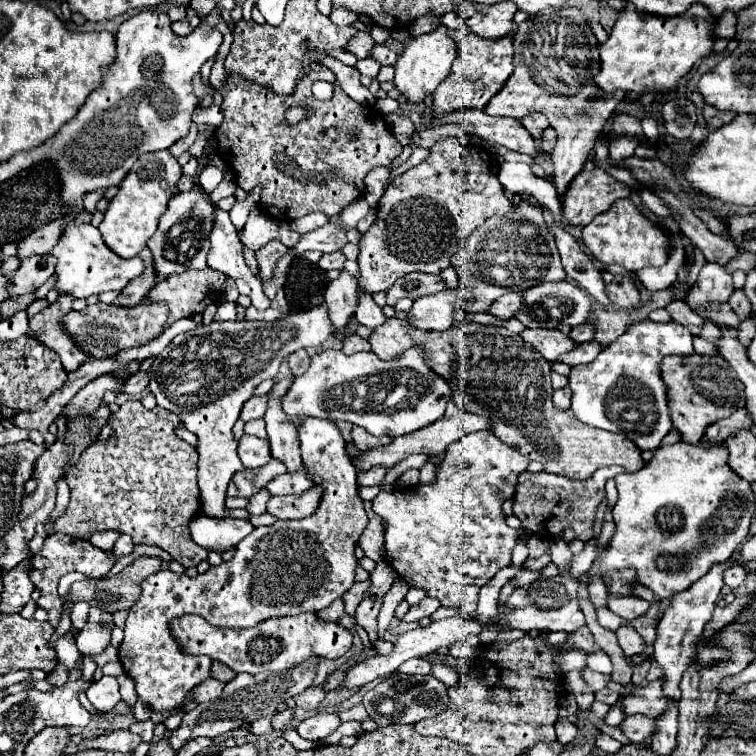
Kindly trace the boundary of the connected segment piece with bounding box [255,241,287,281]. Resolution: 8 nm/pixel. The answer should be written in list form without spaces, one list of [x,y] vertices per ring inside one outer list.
[[[271,241],[271,243],[267,243],[265,247],[261,247],[261,249],[255,253],[255,257],[257,257],[257,261],[259,261],[259,277],[261,277],[263,281],[271,279],[277,261],[279,261],[285,253],[287,253],[287,247],[285,247],[283,243],[279,243],[279,241]]]

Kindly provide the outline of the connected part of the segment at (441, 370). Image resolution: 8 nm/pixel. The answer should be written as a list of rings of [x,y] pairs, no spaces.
[[[391,317],[387,323],[375,327],[369,343],[371,343],[371,351],[383,361],[401,357],[401,353],[411,347],[421,347],[425,351],[427,363],[431,365],[431,371],[439,373],[439,377],[443,377],[451,385],[453,401],[467,413],[491,417],[493,435],[499,437],[501,441],[507,441],[507,445],[515,445],[529,459],[543,463],[545,473],[557,473],[569,479],[589,479],[599,467],[605,467],[609,463],[621,467],[639,467],[639,469],[643,467],[641,451],[635,449],[635,443],[627,441],[627,437],[591,425],[583,425],[579,419],[575,419],[575,415],[569,409],[559,409],[553,405],[551,363],[543,361],[543,357],[539,357],[539,353],[535,353],[531,345],[527,345],[519,335],[509,333],[505,327],[465,323],[439,333],[439,331],[419,331],[411,327],[407,321]]]

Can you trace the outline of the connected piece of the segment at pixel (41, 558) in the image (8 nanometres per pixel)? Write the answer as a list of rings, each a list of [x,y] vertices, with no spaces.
[[[51,533],[45,539],[43,549],[39,549],[39,553],[31,559],[31,581],[41,591],[37,605],[49,613],[49,623],[55,627],[59,623],[59,615],[63,611],[63,603],[57,595],[57,583],[65,573],[81,571],[87,577],[105,577],[113,565],[115,565],[115,557],[107,555],[103,549],[93,547],[89,541],[81,541],[81,539],[75,539],[65,533]]]

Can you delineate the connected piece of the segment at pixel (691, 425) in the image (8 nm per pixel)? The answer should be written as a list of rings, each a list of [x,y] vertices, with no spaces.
[[[669,355],[661,361],[661,377],[669,391],[667,397],[673,427],[681,431],[681,439],[685,443],[697,445],[707,425],[729,417],[733,411],[745,407],[743,383],[739,381],[739,377],[735,377],[731,365],[727,365],[727,361],[719,355]]]

